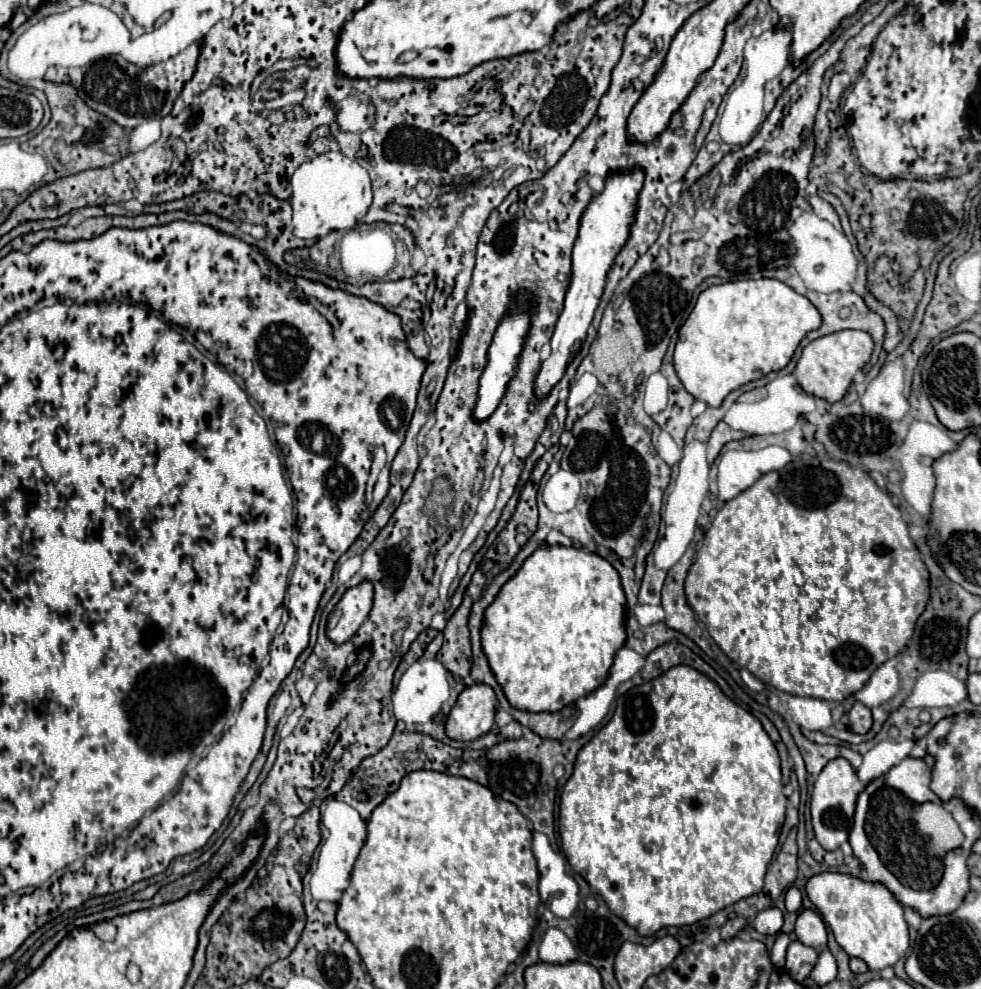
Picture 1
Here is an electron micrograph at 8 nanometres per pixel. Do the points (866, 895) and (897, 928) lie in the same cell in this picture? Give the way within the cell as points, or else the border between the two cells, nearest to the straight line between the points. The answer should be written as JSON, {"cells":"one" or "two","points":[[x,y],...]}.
{"cells":"one","points":[[889,924]]}

